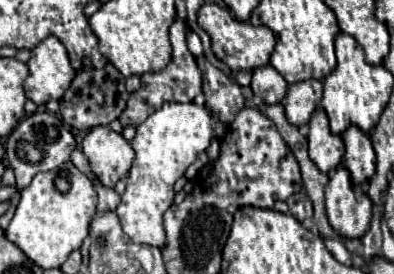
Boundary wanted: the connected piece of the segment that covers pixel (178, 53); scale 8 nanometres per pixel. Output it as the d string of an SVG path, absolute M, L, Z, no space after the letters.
M176 19L170 27L170 43L172 43L172 59L170 63L158 71L158 73L144 73L140 77L142 87L138 91L134 91L128 99L126 109L120 115L120 123L122 127L132 127L132 125L140 125L142 121L146 121L148 115L152 115L156 109L162 107L162 103L166 101L180 101L180 103L190 103L194 101L196 95L202 93L202 83L204 83L204 71L200 69L200 65L196 63L194 55L190 51L186 51L186 23L182 19Z

